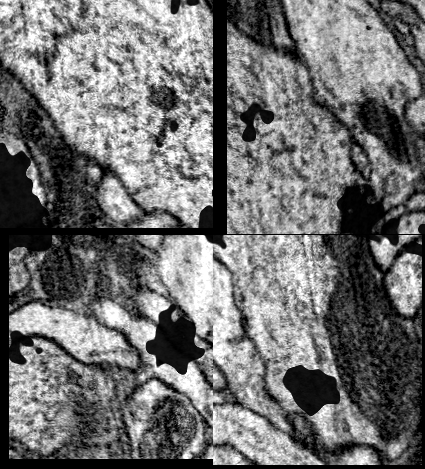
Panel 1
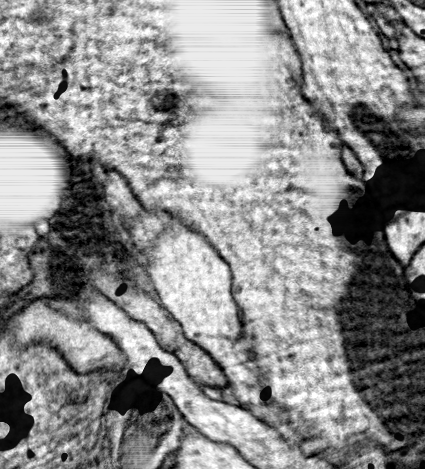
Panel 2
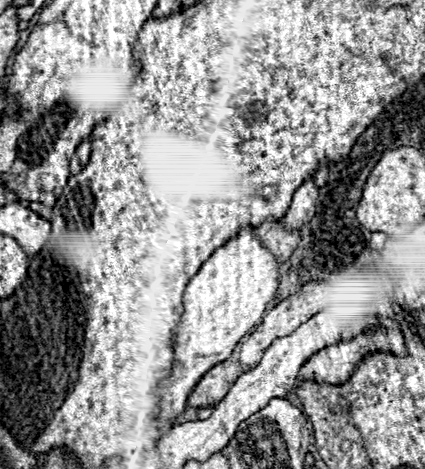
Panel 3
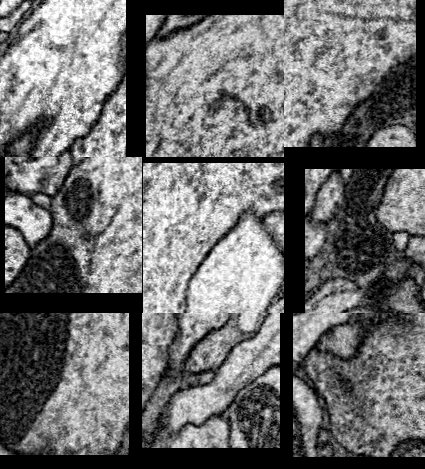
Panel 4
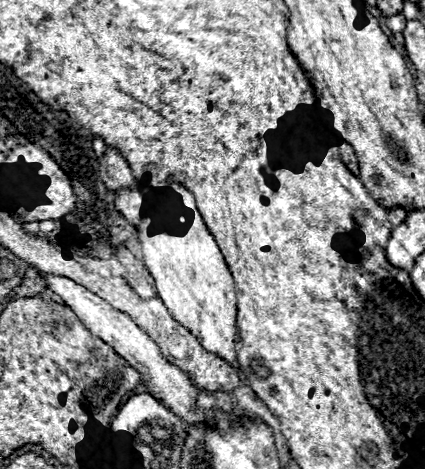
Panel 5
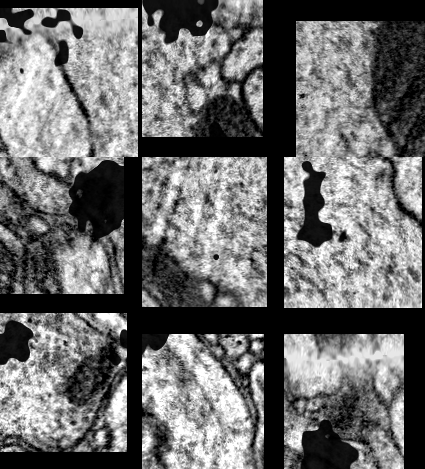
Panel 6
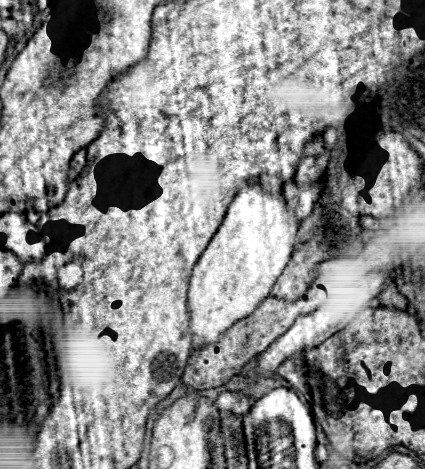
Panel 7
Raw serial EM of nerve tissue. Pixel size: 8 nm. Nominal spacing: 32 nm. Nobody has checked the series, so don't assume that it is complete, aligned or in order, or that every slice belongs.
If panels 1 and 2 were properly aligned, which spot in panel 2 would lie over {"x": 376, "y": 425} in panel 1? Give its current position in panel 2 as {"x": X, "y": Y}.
{"x": 381, "y": 416}

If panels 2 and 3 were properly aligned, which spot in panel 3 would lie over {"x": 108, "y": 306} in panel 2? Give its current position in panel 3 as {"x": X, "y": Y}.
{"x": 315, "y": 322}

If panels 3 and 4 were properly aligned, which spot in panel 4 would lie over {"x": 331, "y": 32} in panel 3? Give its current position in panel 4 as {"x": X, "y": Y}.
{"x": 324, "y": 11}

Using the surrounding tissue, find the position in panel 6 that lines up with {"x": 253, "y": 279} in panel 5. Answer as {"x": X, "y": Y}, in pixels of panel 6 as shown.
{"x": 116, "y": 128}

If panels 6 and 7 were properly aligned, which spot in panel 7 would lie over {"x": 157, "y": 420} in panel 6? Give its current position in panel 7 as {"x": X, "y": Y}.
{"x": 107, "y": 87}

